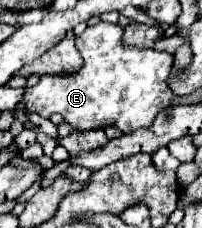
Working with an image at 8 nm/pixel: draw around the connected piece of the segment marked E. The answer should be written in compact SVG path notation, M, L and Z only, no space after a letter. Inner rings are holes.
M99 22L95 26L87 26L87 30L77 36L77 48L83 56L83 68L75 76L59 78L59 76L43 76L37 86L31 86L23 94L25 108L31 112L41 114L43 118L49 118L51 114L61 114L67 124L73 126L73 130L103 130L105 124L121 124L117 126L123 130L123 134L135 132L139 128L151 128L155 116L169 108L175 94L167 86L167 76L173 68L173 56L169 52L159 52L153 48L141 48L141 46L127 46L123 44L123 28L119 24Z

